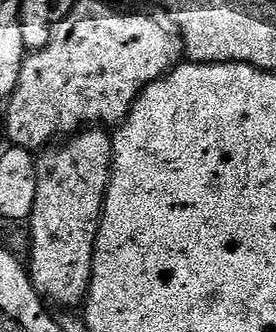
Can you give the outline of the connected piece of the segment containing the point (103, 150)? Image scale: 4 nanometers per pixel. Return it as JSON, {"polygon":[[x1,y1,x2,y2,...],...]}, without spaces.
{"polygon":[[84,128,66,140,44,149,37,159,37,196,29,219,31,283,35,285,35,291,39,293,40,298,50,303,52,307,79,308,84,305,87,289,91,283,99,221,103,218,103,202,107,198,107,186,111,183,111,166,115,163,115,144,112,135,106,129]]}

